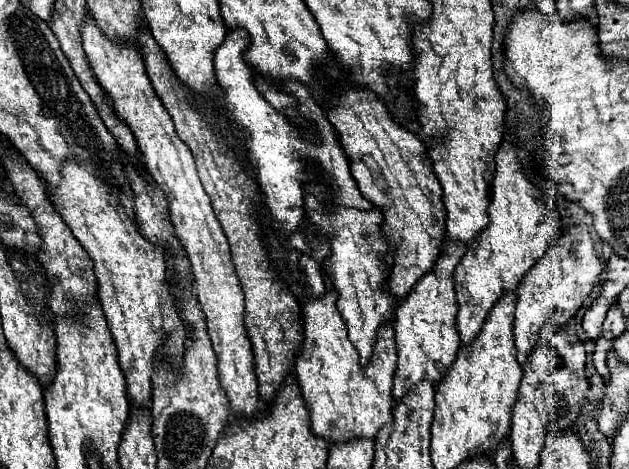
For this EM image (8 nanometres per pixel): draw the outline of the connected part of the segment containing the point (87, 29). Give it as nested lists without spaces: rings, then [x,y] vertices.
[[[91,16],[83,18],[81,42],[95,78],[111,96],[115,112],[133,130],[149,174],[167,194],[175,234],[191,260],[197,300],[207,318],[207,330],[219,360],[219,380],[223,390],[227,392],[231,410],[235,416],[253,416],[259,410],[259,392],[253,372],[253,350],[243,326],[243,290],[239,286],[221,224],[215,218],[211,200],[201,186],[195,158],[177,136],[167,108],[163,108],[163,102],[159,100],[159,96],[155,96],[141,54],[135,52],[135,48],[127,48],[127,44],[111,44],[111,40],[107,40],[103,32],[99,32],[99,26]]]

